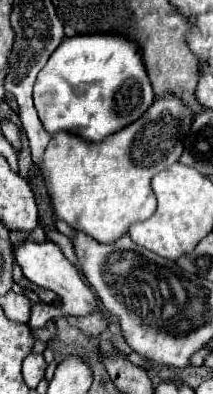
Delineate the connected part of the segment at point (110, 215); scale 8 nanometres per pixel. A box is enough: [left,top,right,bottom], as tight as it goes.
[42,95,194,245]

